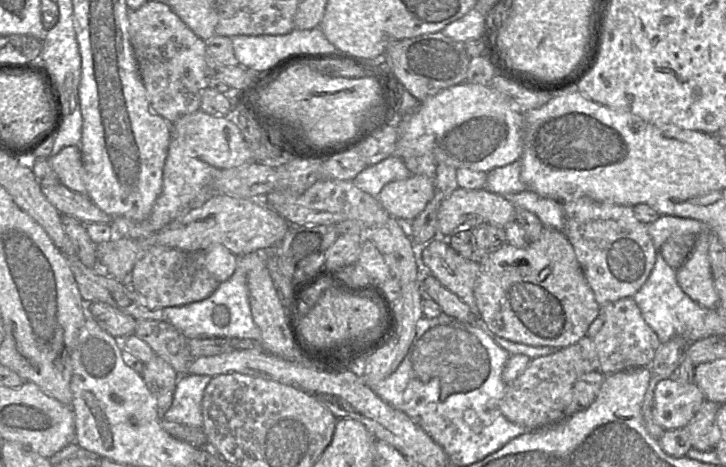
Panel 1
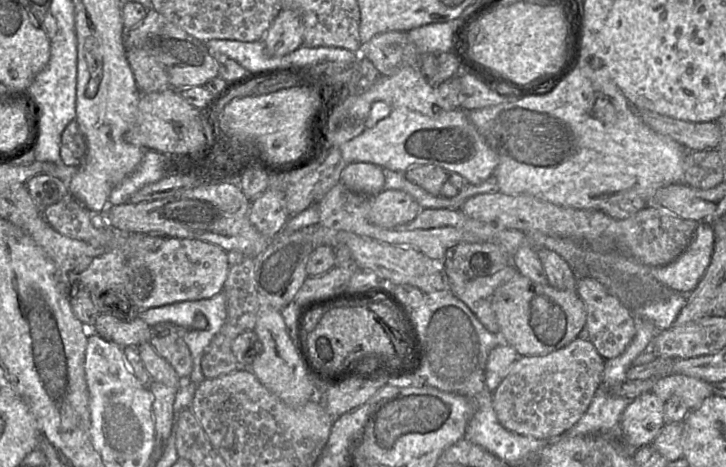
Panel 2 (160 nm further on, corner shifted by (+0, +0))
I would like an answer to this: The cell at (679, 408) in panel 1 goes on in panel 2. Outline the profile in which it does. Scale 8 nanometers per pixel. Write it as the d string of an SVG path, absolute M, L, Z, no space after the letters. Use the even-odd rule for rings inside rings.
M652 392L634 399L621 416L621 441L632 450L651 444L666 425L664 405Z

